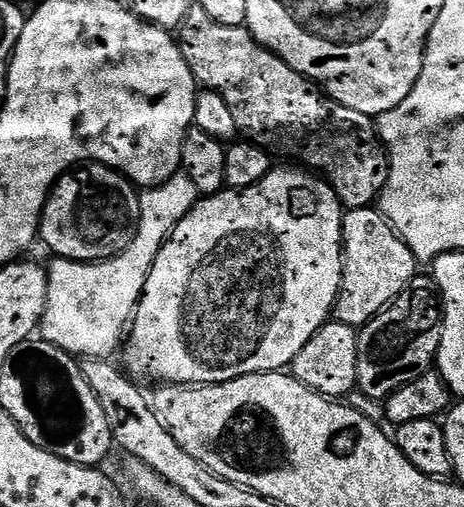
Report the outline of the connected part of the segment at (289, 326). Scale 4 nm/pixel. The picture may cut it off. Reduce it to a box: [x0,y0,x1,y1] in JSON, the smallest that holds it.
[121,168,345,385]

